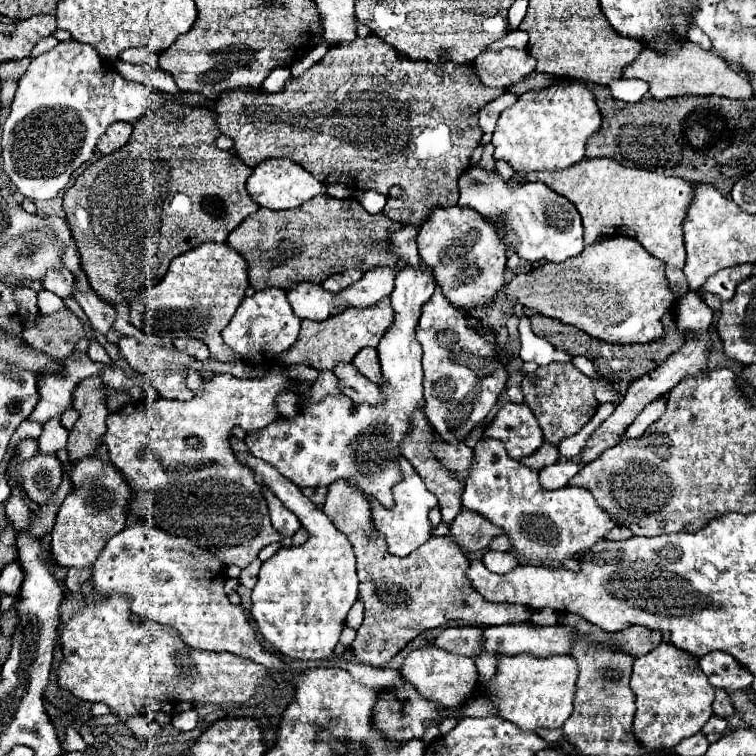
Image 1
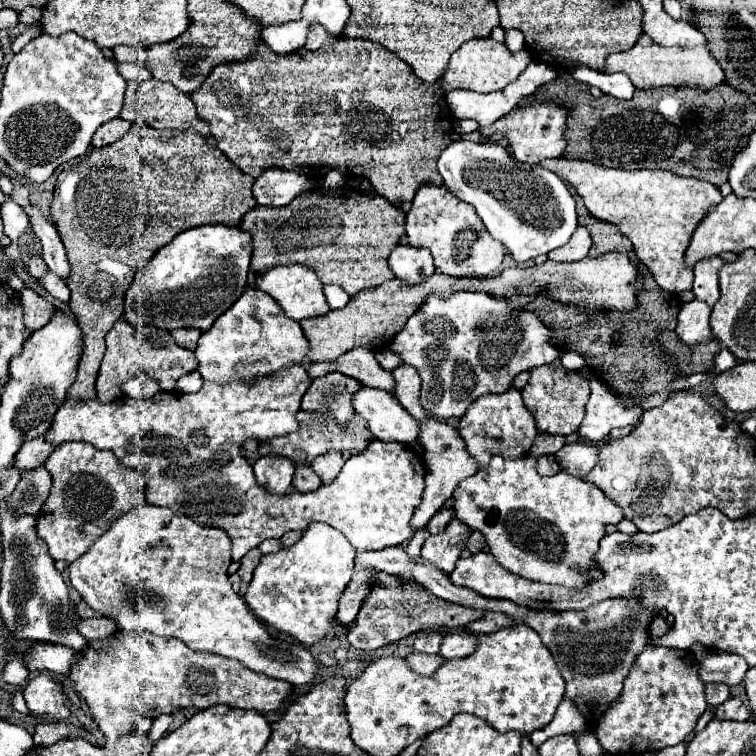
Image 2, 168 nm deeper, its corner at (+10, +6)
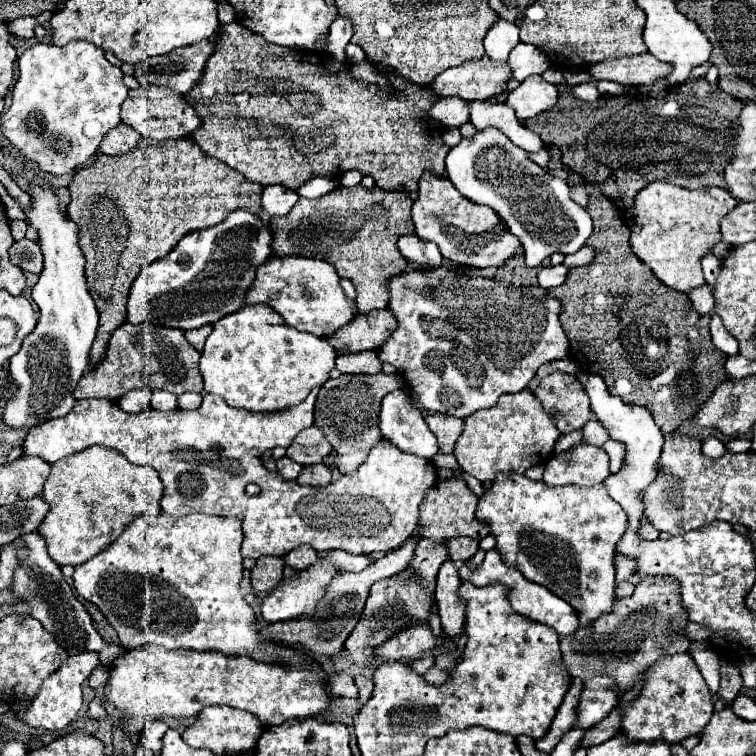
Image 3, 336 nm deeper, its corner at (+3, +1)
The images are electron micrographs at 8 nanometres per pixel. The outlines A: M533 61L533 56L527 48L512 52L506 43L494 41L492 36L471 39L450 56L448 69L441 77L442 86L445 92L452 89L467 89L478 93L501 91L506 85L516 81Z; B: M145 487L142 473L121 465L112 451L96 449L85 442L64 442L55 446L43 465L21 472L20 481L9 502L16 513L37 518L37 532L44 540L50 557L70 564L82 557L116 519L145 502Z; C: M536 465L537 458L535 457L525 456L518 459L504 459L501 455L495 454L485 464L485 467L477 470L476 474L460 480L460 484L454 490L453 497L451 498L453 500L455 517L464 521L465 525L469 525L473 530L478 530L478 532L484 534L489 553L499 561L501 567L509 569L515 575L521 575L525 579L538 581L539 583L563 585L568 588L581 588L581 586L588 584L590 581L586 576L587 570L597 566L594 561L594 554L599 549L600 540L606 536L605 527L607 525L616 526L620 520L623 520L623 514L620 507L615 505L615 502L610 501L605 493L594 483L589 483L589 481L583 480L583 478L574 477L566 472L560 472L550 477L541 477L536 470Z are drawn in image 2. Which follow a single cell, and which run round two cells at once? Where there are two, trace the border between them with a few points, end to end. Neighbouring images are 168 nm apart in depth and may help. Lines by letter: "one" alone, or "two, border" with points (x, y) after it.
A: one
B: two, border (43, 463), (43, 466), (51, 475), (51, 486), (39, 513), (35, 516)
C: one

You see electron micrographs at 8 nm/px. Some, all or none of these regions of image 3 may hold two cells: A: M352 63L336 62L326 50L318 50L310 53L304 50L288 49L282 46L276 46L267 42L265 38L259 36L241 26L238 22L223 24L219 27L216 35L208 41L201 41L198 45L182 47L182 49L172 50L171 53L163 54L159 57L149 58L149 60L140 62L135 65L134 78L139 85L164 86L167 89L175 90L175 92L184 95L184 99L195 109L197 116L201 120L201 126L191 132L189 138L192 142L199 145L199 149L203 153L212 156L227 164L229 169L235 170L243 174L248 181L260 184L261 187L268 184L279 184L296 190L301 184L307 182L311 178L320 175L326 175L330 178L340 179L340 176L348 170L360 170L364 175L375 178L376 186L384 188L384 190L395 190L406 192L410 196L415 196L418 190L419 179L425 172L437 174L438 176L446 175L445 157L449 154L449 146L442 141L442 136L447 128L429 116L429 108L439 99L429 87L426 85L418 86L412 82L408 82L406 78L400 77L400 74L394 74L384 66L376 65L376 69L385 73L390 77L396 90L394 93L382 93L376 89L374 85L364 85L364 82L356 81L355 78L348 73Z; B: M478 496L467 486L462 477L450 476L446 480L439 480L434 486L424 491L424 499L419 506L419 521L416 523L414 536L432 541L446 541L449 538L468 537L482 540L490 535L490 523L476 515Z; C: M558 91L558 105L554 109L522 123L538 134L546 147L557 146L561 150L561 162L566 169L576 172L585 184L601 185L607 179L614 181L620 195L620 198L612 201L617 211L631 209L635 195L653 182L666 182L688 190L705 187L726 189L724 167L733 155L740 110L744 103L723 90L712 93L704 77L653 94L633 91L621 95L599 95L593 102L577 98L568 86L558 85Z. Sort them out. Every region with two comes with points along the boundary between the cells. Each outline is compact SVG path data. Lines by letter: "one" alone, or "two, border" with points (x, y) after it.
A: two, border (215, 36), (213, 50), (204, 64), (200, 77), (196, 84), (183, 94)
B: one
C: one

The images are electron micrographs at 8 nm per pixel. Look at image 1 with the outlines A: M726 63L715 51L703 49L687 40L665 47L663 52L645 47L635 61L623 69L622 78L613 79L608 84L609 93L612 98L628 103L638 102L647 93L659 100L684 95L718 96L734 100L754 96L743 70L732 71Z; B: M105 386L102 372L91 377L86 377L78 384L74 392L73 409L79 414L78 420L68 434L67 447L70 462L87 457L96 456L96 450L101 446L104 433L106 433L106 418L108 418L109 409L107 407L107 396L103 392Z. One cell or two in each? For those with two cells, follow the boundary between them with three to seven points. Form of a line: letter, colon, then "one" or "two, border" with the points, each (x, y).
A: two, border (622, 78), (640, 78), (648, 85), (648, 92)
B: one

